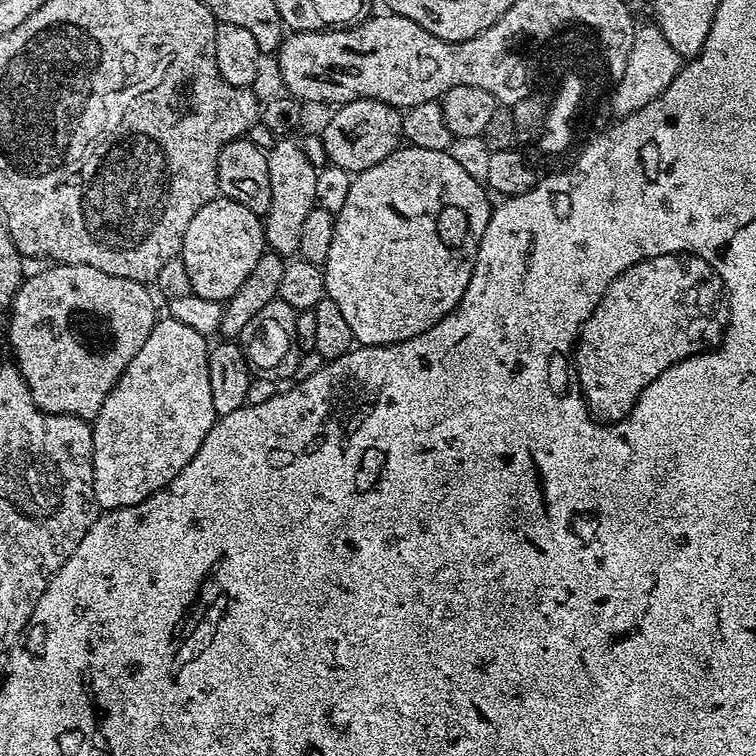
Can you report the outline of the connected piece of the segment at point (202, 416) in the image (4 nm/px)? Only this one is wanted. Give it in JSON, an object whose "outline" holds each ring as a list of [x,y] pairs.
{"outline":[[[171,318],[157,319],[150,338],[134,354],[134,362],[126,366],[92,424],[94,494],[101,509],[125,508],[142,502],[159,488],[165,488],[182,466],[198,454],[206,434],[210,434],[218,419],[210,398],[209,351],[209,341],[198,330],[190,330],[190,326],[182,326],[182,322]]]}

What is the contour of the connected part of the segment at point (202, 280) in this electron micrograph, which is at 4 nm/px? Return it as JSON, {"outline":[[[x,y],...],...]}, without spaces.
{"outline":[[[217,198],[206,202],[206,206],[194,214],[190,226],[186,226],[179,259],[184,261],[186,274],[190,274],[194,295],[227,302],[240,289],[242,282],[253,275],[254,266],[258,266],[265,251],[261,217],[238,202]]]}

